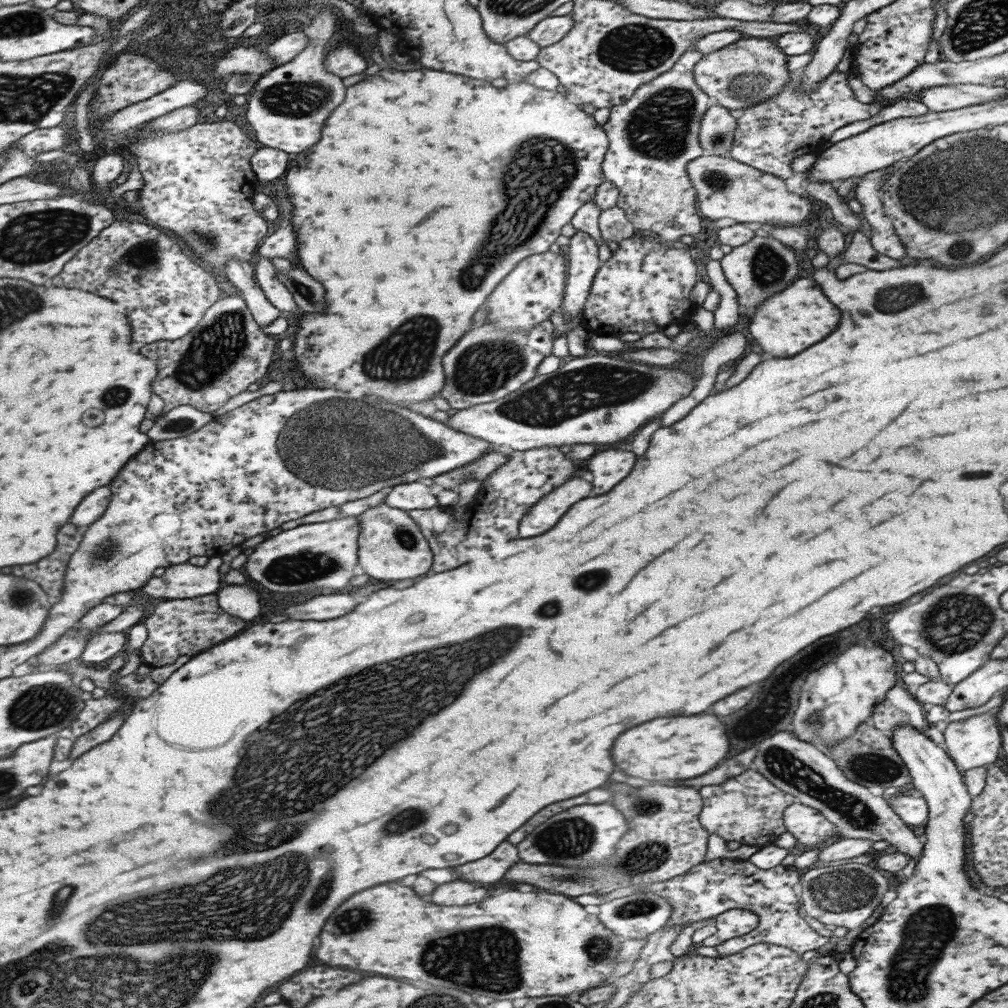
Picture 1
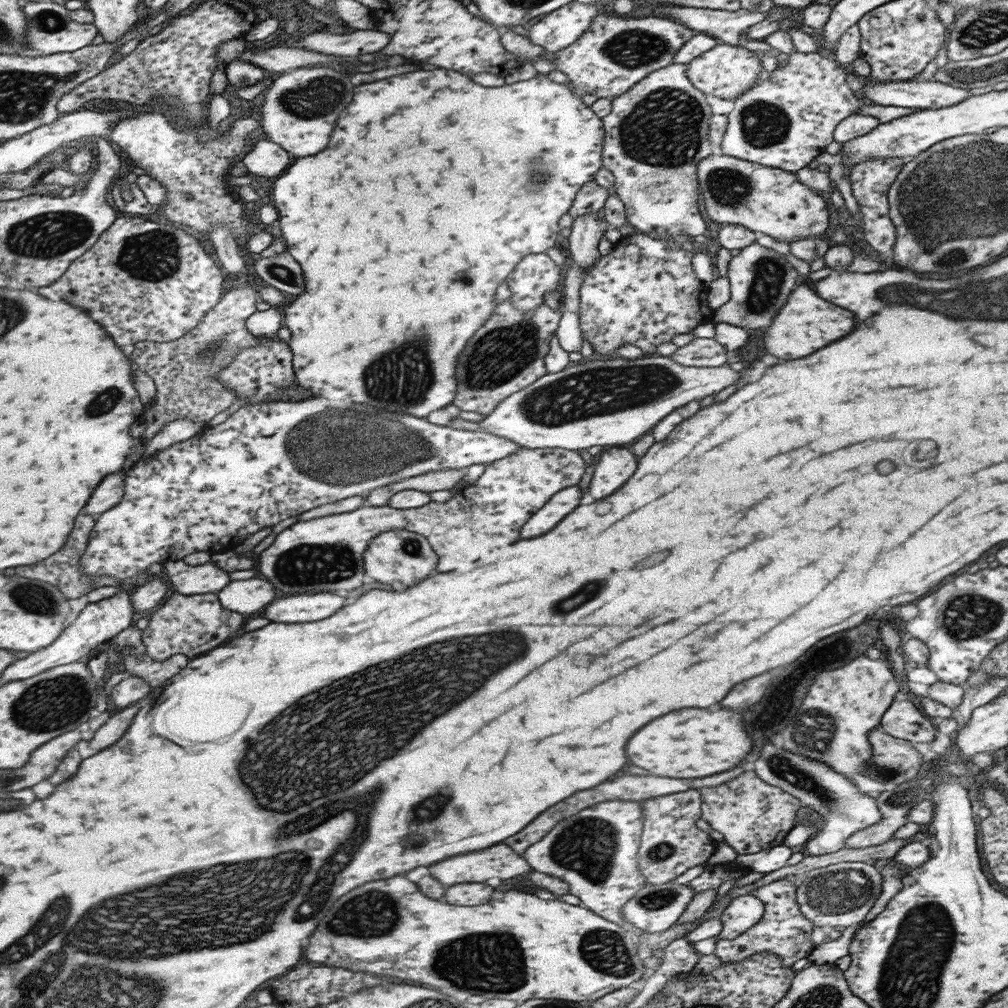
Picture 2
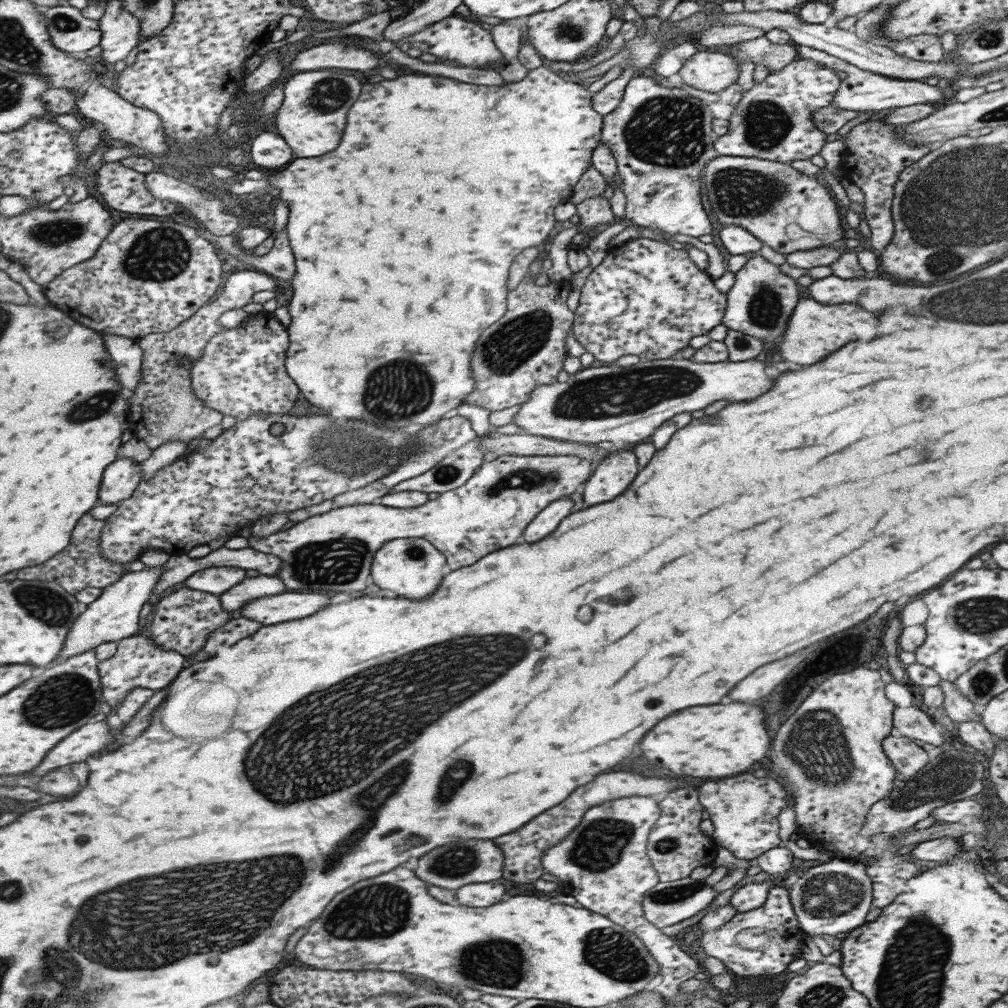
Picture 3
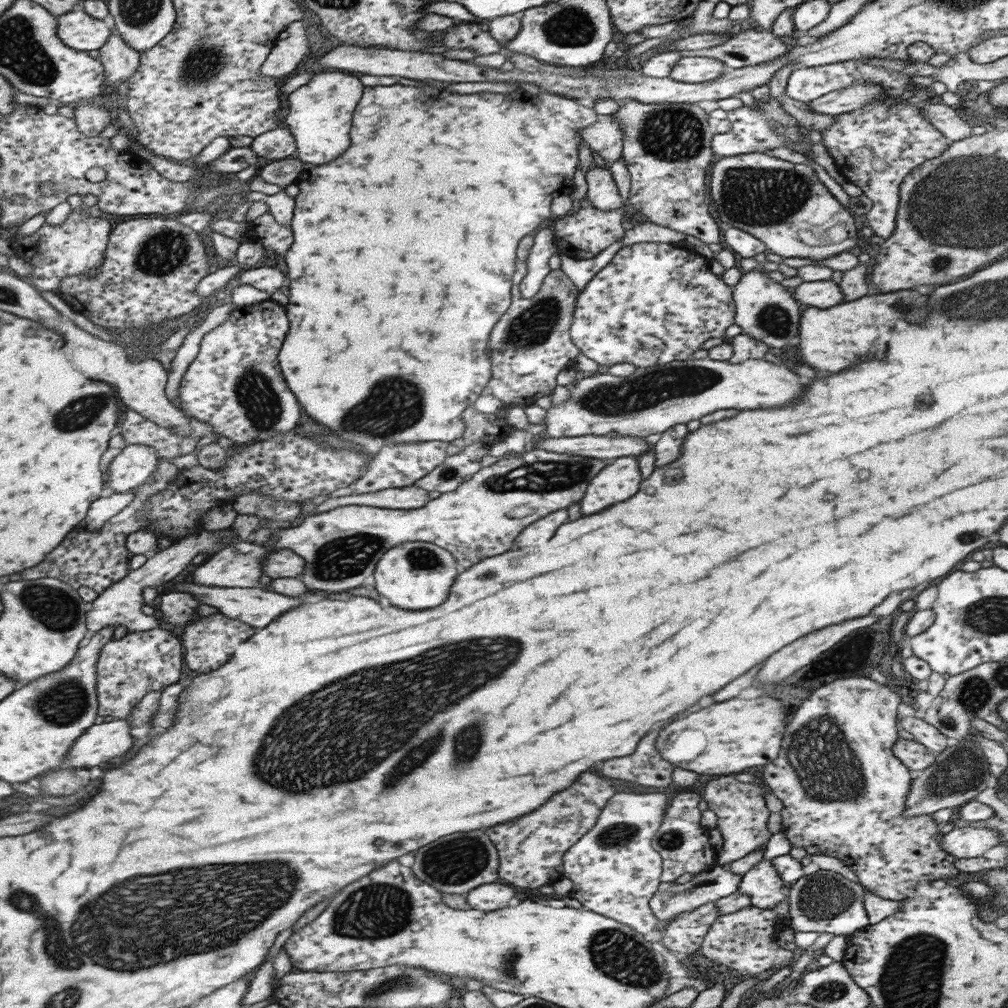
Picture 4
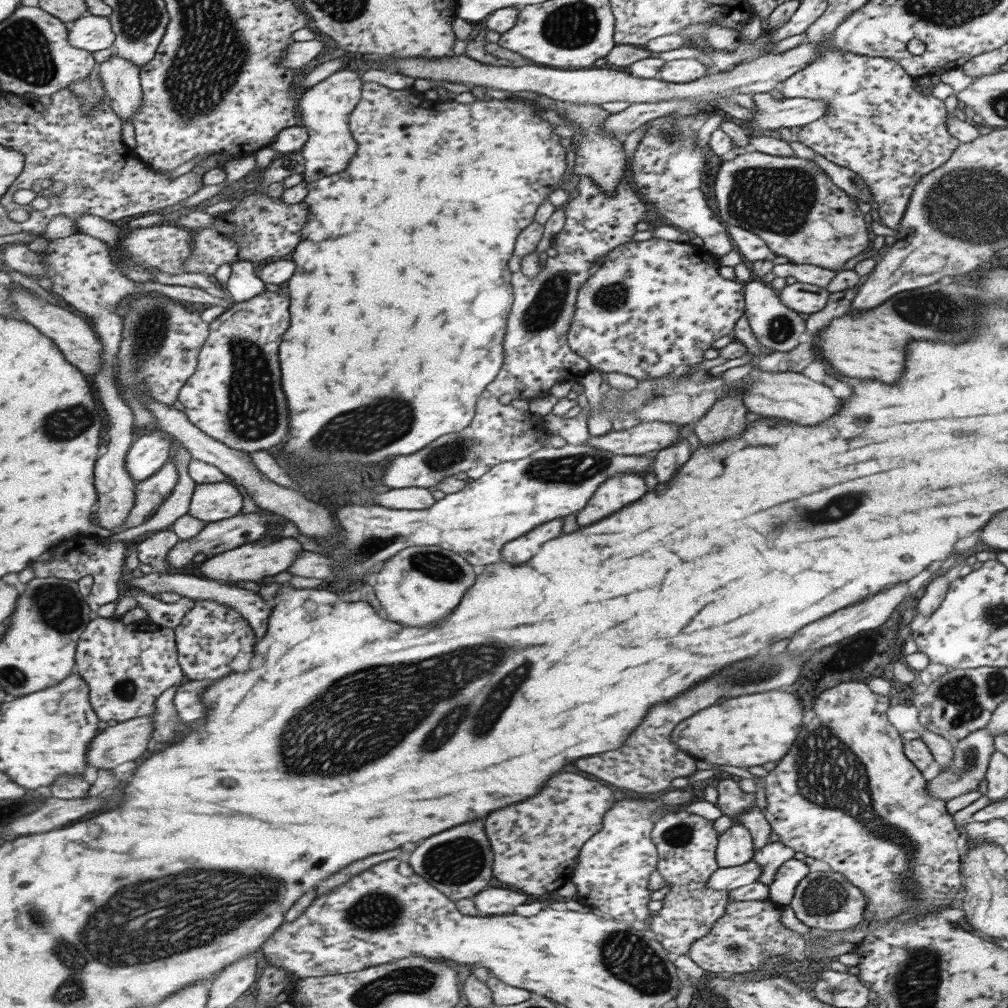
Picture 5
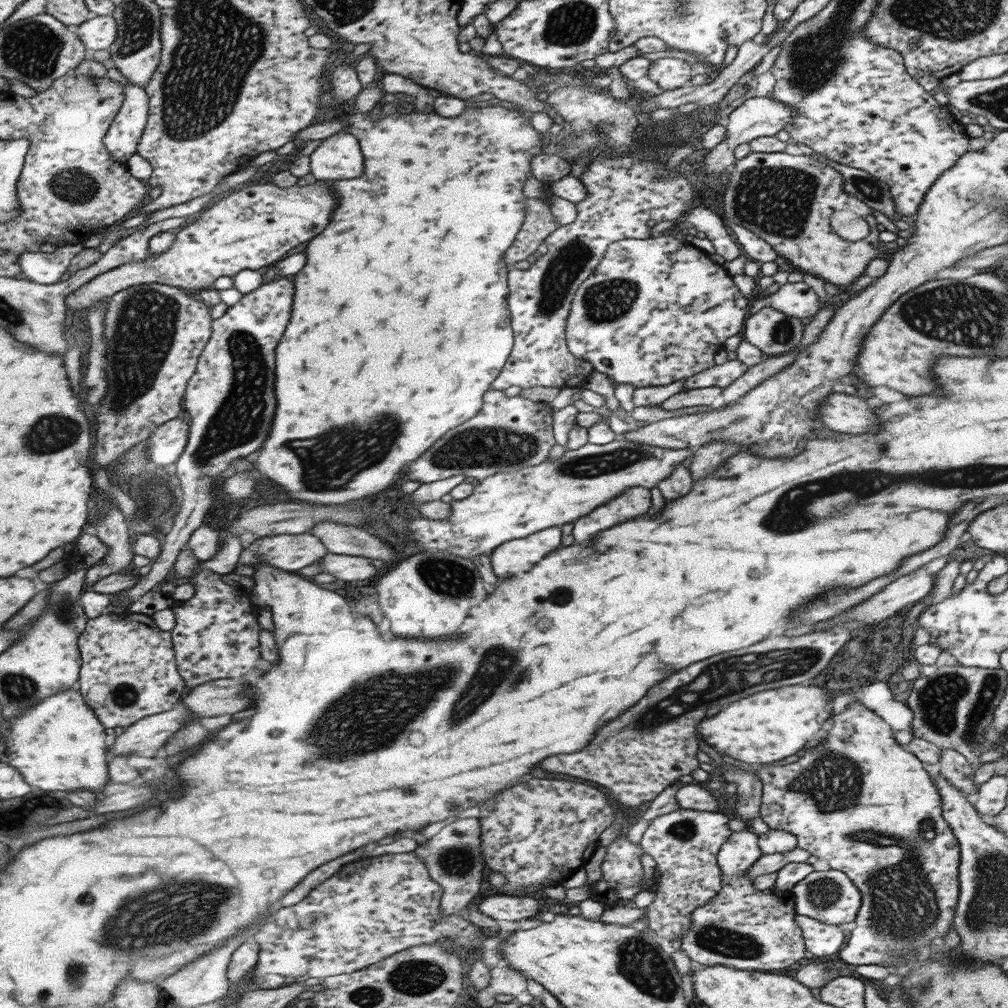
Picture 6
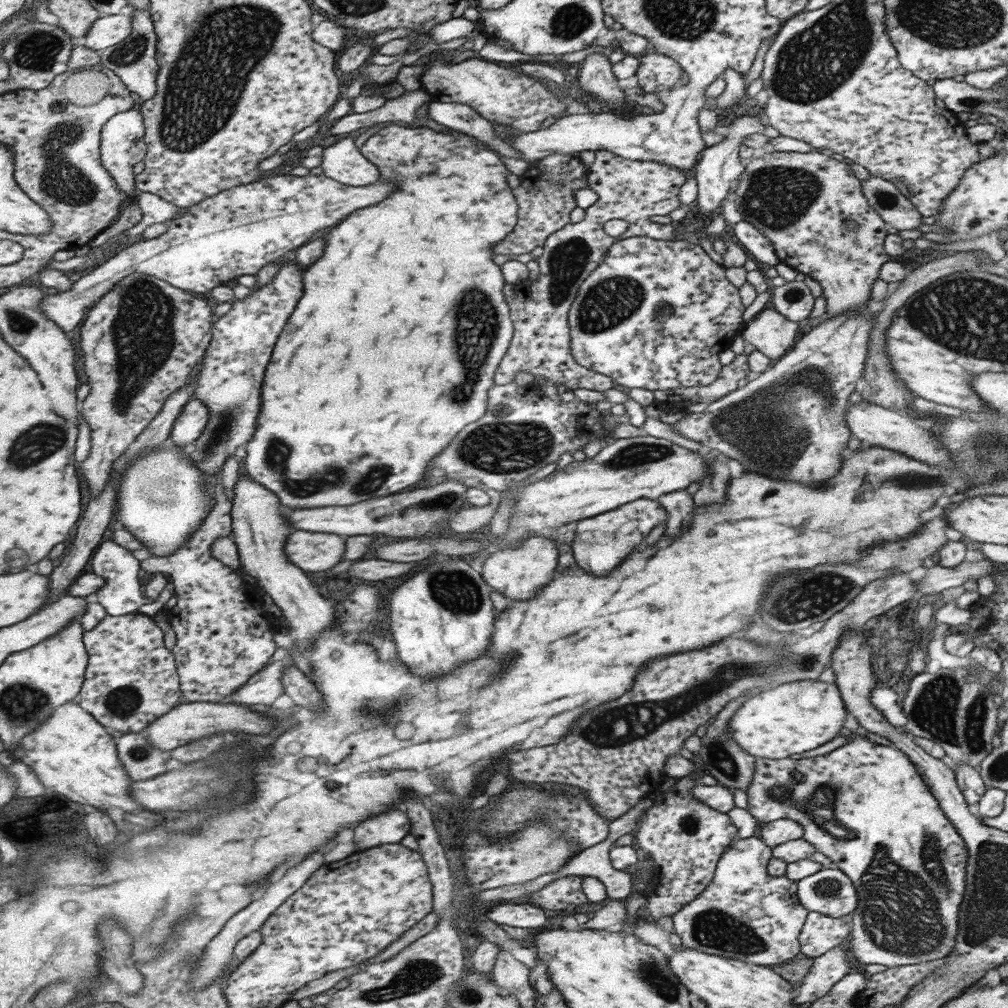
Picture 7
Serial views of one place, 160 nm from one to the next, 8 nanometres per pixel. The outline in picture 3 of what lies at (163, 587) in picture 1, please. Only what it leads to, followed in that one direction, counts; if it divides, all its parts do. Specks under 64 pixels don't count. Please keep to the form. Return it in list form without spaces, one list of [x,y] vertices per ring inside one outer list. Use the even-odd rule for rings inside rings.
[[[235,566],[204,568],[191,573],[183,587],[219,596],[245,578],[245,570]]]

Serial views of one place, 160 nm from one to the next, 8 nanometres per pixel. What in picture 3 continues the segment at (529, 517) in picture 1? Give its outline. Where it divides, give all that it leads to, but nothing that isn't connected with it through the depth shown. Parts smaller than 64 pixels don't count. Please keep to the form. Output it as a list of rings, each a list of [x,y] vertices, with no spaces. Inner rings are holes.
[[[559,498],[559,500],[553,500],[549,502],[523,530],[523,534],[519,536],[519,542],[515,544],[521,544],[521,542],[535,542],[535,540],[541,540],[543,536],[547,536],[549,532],[555,530],[557,522],[561,518],[565,518],[567,514],[571,514],[571,506],[573,502],[569,498]]]

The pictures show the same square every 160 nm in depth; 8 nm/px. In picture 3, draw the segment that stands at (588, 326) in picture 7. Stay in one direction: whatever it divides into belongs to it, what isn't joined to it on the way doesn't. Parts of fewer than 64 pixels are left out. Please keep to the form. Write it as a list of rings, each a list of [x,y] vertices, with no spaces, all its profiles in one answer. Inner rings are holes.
[[[643,235],[621,246],[609,247],[605,258],[585,277],[583,284],[580,286],[578,305],[572,311],[574,315],[570,330],[575,340],[577,340],[584,350],[592,354],[594,359],[599,360],[599,362],[610,364],[615,362],[619,357],[625,356],[625,354],[633,354],[633,356],[647,360],[663,360],[672,358],[677,350],[687,347],[689,339],[693,338],[693,336],[706,334],[714,326],[717,326],[717,324],[722,324],[725,303],[726,296],[714,287],[713,280],[710,279],[710,276],[705,271],[699,270],[691,262],[688,253],[684,249],[675,250],[675,248],[672,248],[662,238]]]

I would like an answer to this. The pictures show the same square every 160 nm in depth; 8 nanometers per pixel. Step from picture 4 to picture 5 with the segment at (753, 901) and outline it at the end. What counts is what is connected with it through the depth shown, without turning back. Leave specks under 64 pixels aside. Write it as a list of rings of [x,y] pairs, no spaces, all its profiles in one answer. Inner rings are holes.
[[[768,842],[759,850],[755,850],[752,861],[759,865],[760,873],[756,878],[761,884],[769,884],[775,871],[785,862],[792,858],[794,850],[780,842]]]

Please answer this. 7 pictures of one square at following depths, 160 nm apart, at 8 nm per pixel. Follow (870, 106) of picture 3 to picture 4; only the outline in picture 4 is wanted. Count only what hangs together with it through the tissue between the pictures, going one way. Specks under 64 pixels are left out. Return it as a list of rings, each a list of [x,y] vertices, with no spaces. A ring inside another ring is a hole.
[[[853,83],[839,90],[834,90],[807,102],[807,110],[813,114],[825,116],[843,115],[869,104],[872,100],[884,96],[886,90],[873,83]]]

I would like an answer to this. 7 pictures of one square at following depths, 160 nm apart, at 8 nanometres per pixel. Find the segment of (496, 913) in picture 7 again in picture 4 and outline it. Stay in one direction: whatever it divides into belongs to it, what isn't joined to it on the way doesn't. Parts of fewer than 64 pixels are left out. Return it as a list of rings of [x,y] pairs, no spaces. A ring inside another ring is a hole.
[[[480,884],[466,892],[466,901],[469,908],[477,910],[497,910],[507,906],[515,891],[503,884]]]

